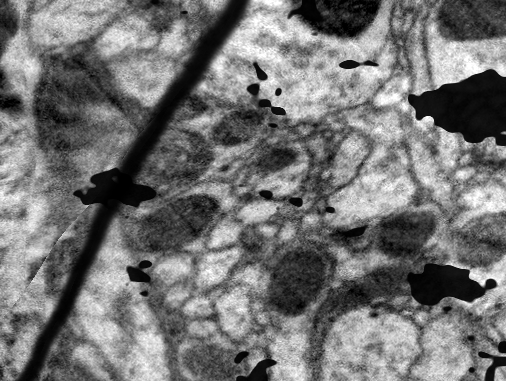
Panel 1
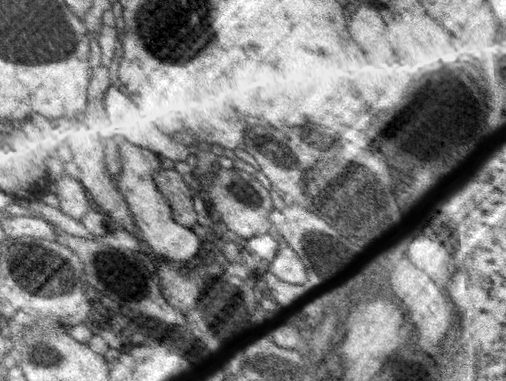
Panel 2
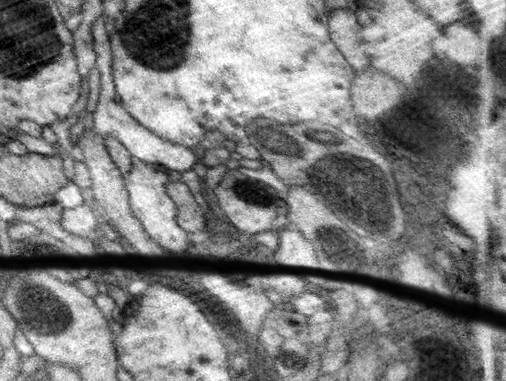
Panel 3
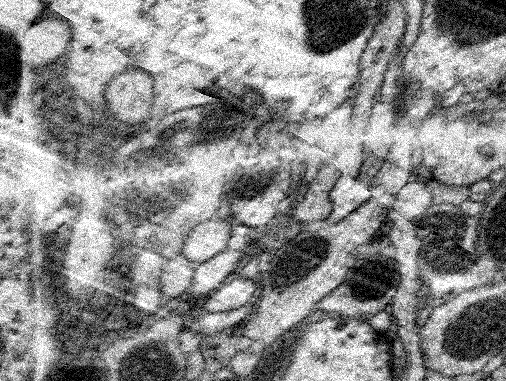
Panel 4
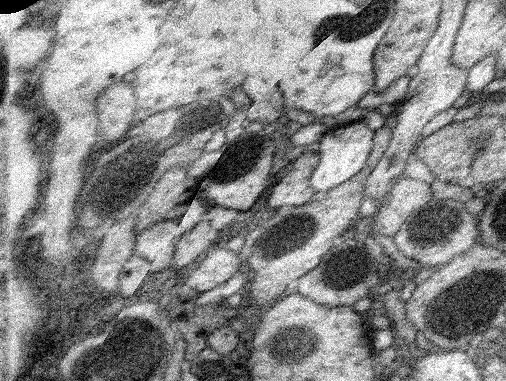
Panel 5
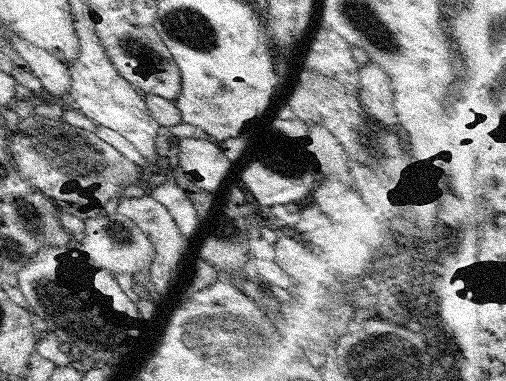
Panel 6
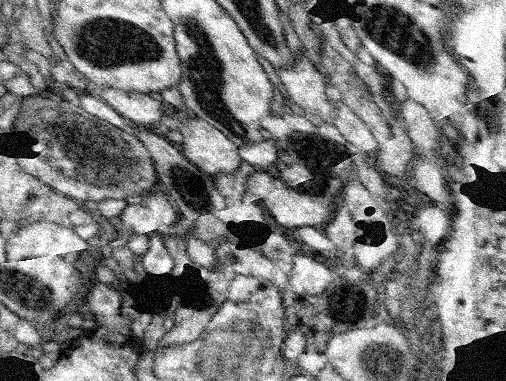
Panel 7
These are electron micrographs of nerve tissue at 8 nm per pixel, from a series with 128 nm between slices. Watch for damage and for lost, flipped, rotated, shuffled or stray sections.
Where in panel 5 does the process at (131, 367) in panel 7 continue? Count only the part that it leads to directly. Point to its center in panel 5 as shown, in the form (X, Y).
(451, 372)

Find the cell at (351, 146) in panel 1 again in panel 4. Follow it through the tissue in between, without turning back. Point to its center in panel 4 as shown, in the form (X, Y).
(316, 206)

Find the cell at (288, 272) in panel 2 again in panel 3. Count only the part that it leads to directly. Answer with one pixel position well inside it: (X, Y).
(292, 254)

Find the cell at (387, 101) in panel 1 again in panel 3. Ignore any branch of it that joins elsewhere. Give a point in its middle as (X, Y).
(108, 118)

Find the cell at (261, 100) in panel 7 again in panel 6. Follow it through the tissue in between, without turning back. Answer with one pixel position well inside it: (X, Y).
(224, 49)

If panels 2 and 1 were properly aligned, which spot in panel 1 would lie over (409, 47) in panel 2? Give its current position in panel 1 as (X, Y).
(129, 52)

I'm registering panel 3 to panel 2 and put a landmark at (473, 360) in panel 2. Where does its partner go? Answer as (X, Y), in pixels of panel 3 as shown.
(494, 344)

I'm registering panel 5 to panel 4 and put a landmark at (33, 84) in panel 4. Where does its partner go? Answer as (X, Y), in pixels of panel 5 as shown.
(19, 91)

